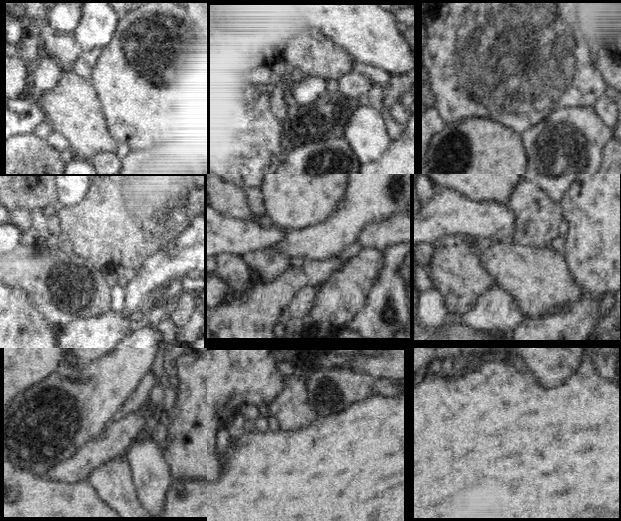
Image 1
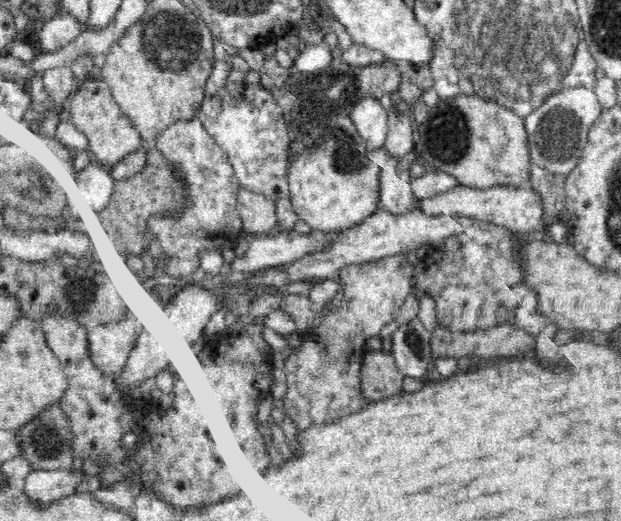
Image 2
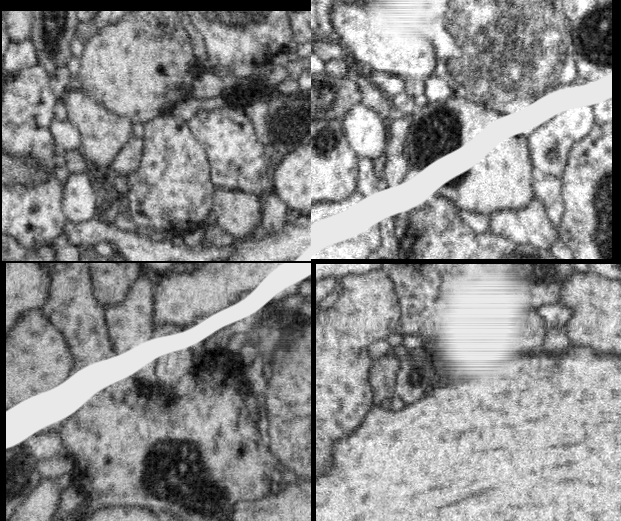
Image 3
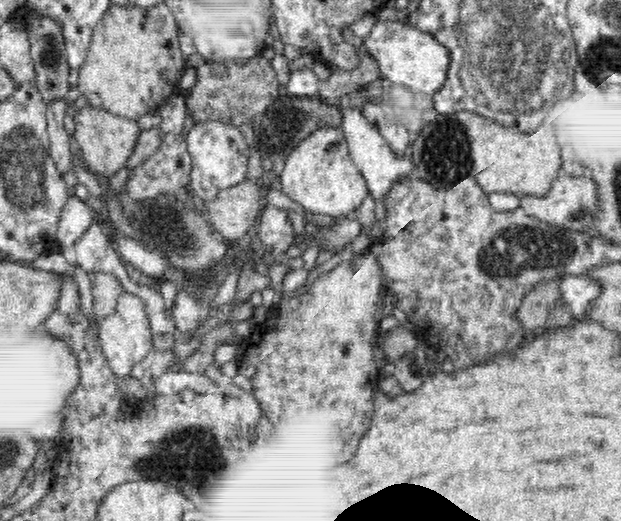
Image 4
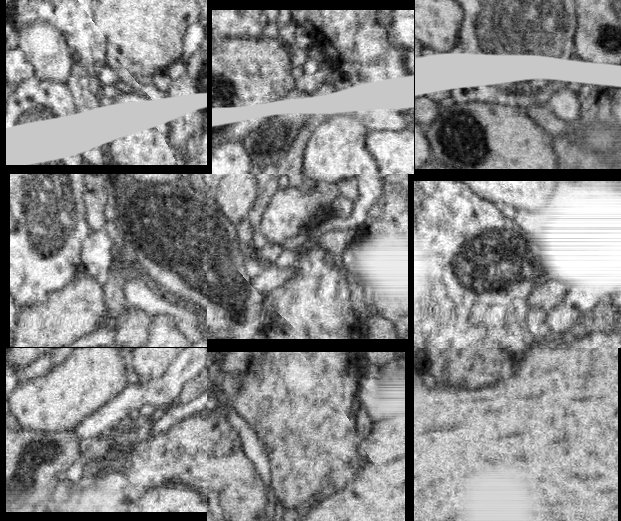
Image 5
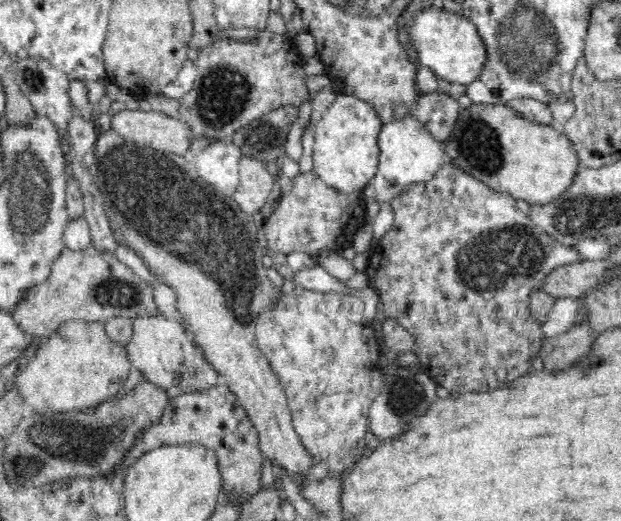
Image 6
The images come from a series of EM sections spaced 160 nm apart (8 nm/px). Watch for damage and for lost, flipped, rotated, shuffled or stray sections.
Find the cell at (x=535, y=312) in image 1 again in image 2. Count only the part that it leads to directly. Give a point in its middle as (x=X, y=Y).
(x=575, y=295)

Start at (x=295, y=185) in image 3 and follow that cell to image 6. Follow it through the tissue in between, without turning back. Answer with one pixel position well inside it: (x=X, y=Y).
(x=347, y=138)

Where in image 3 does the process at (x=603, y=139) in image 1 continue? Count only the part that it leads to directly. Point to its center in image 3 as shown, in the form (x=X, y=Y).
(x=571, y=122)

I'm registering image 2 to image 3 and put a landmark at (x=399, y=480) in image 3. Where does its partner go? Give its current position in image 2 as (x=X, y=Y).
(x=409, y=466)

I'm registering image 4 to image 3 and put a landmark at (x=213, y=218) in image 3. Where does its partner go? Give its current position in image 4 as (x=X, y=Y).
(x=205, y=224)

